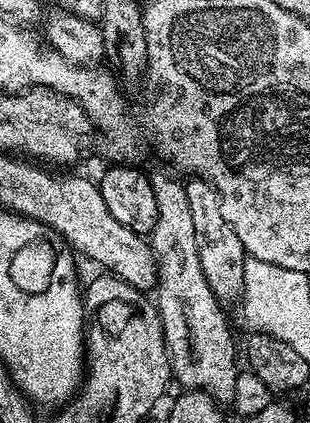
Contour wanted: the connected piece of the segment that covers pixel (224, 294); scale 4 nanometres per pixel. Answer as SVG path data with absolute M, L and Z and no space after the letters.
M191 178L186 183L188 205L191 206L192 222L196 228L196 253L200 253L200 269L204 269L204 277L217 297L219 303L237 304L242 298L244 289L244 265L248 258L244 245L240 245L240 237L224 221L222 195L206 179Z

